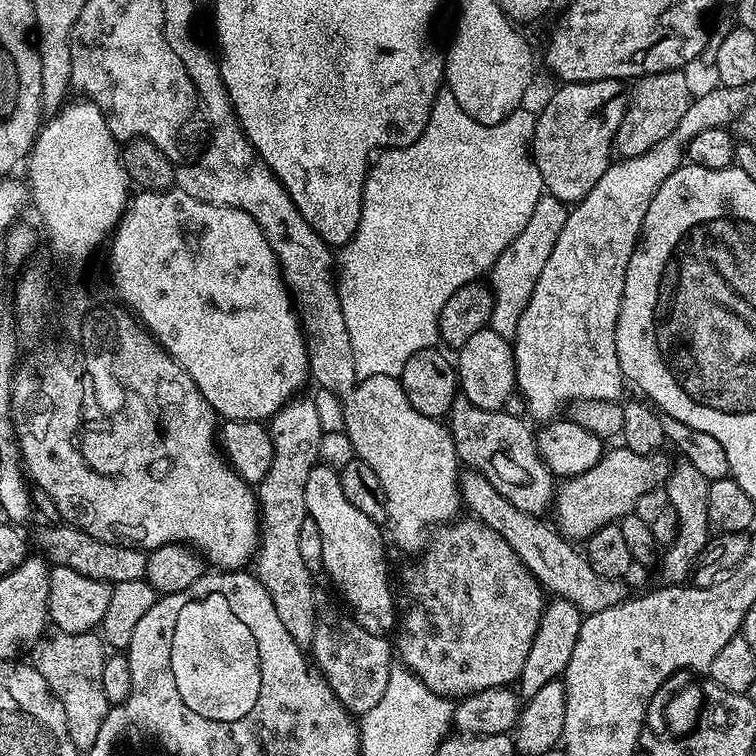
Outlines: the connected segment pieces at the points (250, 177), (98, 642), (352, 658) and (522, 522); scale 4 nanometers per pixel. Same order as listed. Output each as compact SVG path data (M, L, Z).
M232 148L232 176L204 176L204 168L192 167L192 172L176 169L175 187L181 188L190 198L204 196L202 202L237 208L254 218L262 234L270 242L294 307L304 329L304 345L308 347L308 370L311 379L321 388L330 390L337 398L349 396L358 383L354 370L354 352L350 350L350 336L346 334L346 318L342 318L342 302L334 283L334 252L322 237L302 218L298 206L268 169L257 152L240 152Z
M52 628L45 631L40 641L30 649L32 667L38 670L38 674L42 674L42 678L46 678L58 702L62 702L62 710L66 710L66 730L70 734L70 742L74 742L80 754L94 746L98 730L102 730L102 722L110 707L106 690L102 690L102 666L105 659L106 645L95 631L66 634Z
M328 608L325 612L323 609L317 615L310 656L314 664L316 659L319 675L324 677L338 702L352 714L363 714L378 706L394 666L393 645L383 636L362 630L351 615L344 613L343 616L336 608Z
M468 470L459 477L460 499L463 507L469 508L473 517L479 518L483 524L490 526L518 554L522 563L532 571L532 577L549 593L559 599L568 600L582 613L601 612L620 604L626 598L624 580L611 580L594 574L587 555L573 546L551 523L543 524L531 512L518 510L482 474Z

